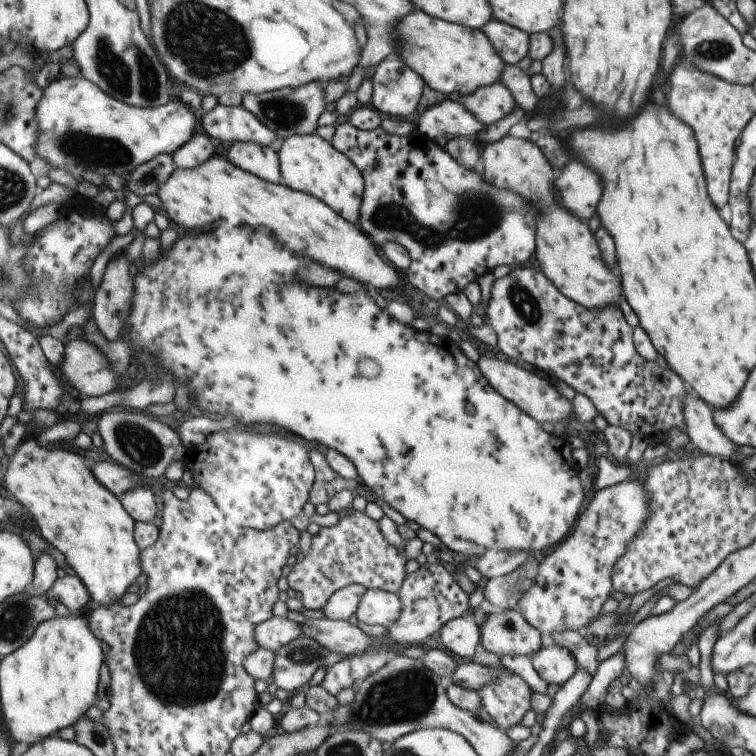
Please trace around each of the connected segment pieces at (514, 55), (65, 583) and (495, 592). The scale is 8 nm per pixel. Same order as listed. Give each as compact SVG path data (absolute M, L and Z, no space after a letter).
M493 18L483 24L480 31L485 34L501 62L515 65L521 58L525 58L528 36L526 32Z
M77 575L56 577L46 595L63 604L73 615L84 613L91 605L87 589Z
M543 555L530 556L515 570L503 576L489 578L483 588L484 599L503 610L517 610L517 602L523 592L533 584L539 559Z

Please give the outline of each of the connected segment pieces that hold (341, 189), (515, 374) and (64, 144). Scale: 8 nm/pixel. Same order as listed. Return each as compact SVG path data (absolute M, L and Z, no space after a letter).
M315 133L285 138L281 148L276 152L278 167L287 188L314 196L329 206L343 220L357 226L359 222L359 204L363 194L363 179L355 165L337 152L331 143Z
M487 356L479 357L476 366L481 370L481 374L487 380L487 384L495 392L498 392L505 400L511 402L511 404L515 404L521 412L525 412L537 424L550 422L563 425L565 420L570 418L570 414L573 414L571 403L561 396L541 374L519 368L519 366L512 364L508 360L487 358Z
M81 75L57 77L41 90L33 110L37 124L35 154L51 168L63 169L74 179L87 169L95 174L114 174L127 179L136 166L157 154L172 154L193 132L196 112L181 101L157 108L129 106L111 98Z

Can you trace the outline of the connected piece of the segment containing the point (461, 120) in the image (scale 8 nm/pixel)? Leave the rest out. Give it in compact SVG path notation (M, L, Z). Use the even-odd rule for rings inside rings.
M450 99L425 108L420 115L415 114L413 120L420 133L431 140L441 134L446 137L465 137L476 140L485 127L473 114L465 110L465 106Z

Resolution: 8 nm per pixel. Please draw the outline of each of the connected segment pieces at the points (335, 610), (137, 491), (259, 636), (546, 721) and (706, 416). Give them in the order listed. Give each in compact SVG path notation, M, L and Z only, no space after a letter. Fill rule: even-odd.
M355 584L336 590L327 598L327 602L322 608L323 614L329 620L347 621L347 618L355 613L363 592L365 592L365 588Z
M135 486L127 492L118 496L119 504L123 506L125 512L134 520L134 522L151 523L157 514L155 498L153 492L147 486Z
M271 617L253 628L253 640L257 646L271 651L301 636L299 624L285 617Z
M577 668L573 676L557 688L557 692L551 698L549 708L543 712L541 730L537 734L537 746L543 746L551 741L561 719L569 708L579 700L579 696L587 690L590 680L591 676L585 670Z
M689 391L683 396L683 424L691 441L690 447L697 448L705 455L717 455L723 459L737 454L737 447L717 428L710 413L710 407L701 398L691 396Z

